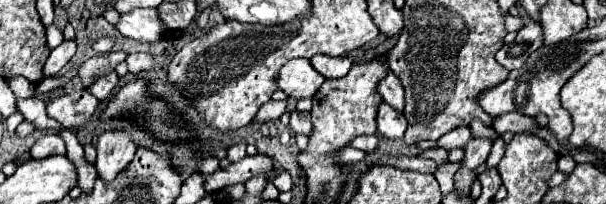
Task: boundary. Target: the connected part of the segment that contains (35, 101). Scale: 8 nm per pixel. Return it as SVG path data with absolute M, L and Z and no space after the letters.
M35 96L28 98L28 100L16 98L16 106L18 106L18 110L24 114L24 118L30 120L30 122L34 122L36 126L52 128L52 126L56 124L54 120L48 120L48 116L44 114L44 112L46 112L46 104L44 104L40 98L35 98Z

